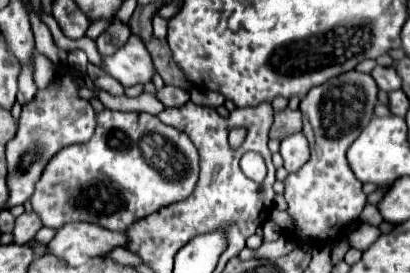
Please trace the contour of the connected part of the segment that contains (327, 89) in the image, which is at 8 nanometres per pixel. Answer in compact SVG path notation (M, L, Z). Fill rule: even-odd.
M351 70L351 72L345 72L341 76L327 80L321 86L313 86L307 92L307 96L301 100L299 110L303 112L303 118L305 118L303 132L305 132L309 146L311 146L311 158L299 172L293 172L285 178L285 200L289 204L289 216L295 218L295 226L307 238L313 238L313 240L337 238L341 224L345 224L349 220L357 220L361 210L365 208L367 196L361 190L361 182L353 176L353 172L347 164L345 152L353 144L353 140L359 136L361 128L365 128L371 122L373 108L377 106L377 92L379 92L379 88L377 88L371 74Z

